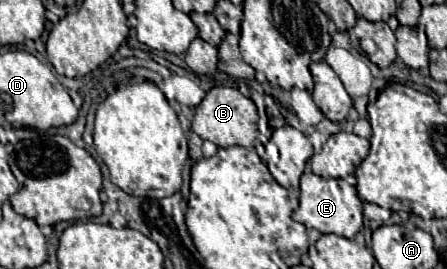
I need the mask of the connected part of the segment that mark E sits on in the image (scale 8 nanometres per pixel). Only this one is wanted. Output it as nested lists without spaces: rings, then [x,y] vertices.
[[[307,168],[301,176],[299,208],[293,212],[293,218],[307,228],[315,228],[323,234],[355,238],[355,234],[363,228],[363,202],[359,200],[355,186],[349,186],[345,180],[321,178]]]

